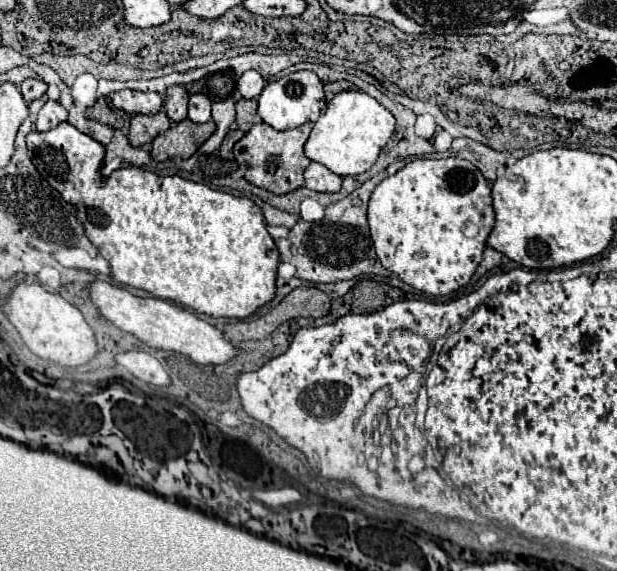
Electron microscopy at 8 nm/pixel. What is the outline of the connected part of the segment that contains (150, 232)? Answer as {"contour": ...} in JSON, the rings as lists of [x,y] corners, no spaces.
{"contour":[[[61,122],[47,132],[29,132],[29,156],[39,174],[61,198],[77,208],[77,220],[85,226],[85,236],[109,262],[117,284],[151,292],[157,298],[179,302],[209,316],[247,318],[275,296],[275,276],[279,250],[267,234],[261,208],[249,198],[239,198],[181,176],[157,176],[143,168],[119,168],[109,176],[101,174],[105,146],[79,132],[69,122]]]}

